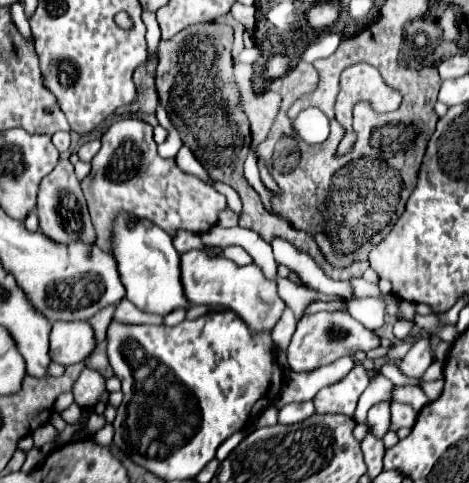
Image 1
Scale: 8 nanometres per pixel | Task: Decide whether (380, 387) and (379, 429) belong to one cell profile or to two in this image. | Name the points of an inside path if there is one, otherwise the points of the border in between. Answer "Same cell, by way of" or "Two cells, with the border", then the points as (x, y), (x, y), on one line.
Two cells, with the border (366, 424), (368, 411), (371, 409), (371, 406), (374, 406), (375, 404), (378, 404), (382, 401), (390, 402)

